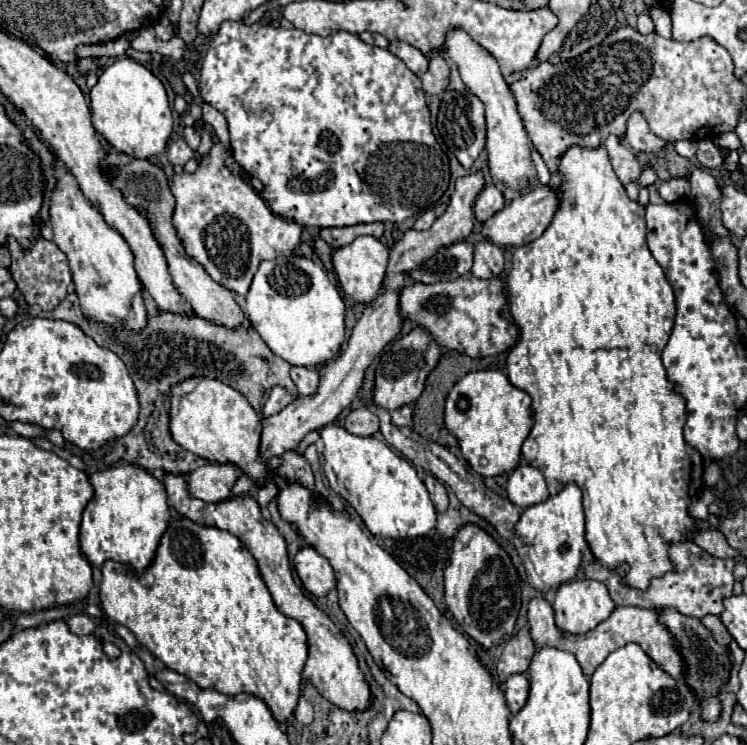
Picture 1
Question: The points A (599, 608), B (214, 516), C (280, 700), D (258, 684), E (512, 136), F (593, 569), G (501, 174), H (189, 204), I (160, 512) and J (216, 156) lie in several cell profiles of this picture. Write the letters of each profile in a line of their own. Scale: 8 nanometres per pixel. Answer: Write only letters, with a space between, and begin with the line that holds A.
A
B
C D
E G
F
H J
I

